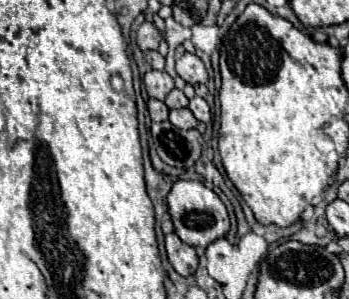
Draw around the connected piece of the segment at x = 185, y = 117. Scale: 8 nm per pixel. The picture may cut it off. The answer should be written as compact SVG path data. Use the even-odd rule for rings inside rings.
M188 108L170 110L170 122L178 128L196 128L198 126L198 120L194 118L194 114Z

